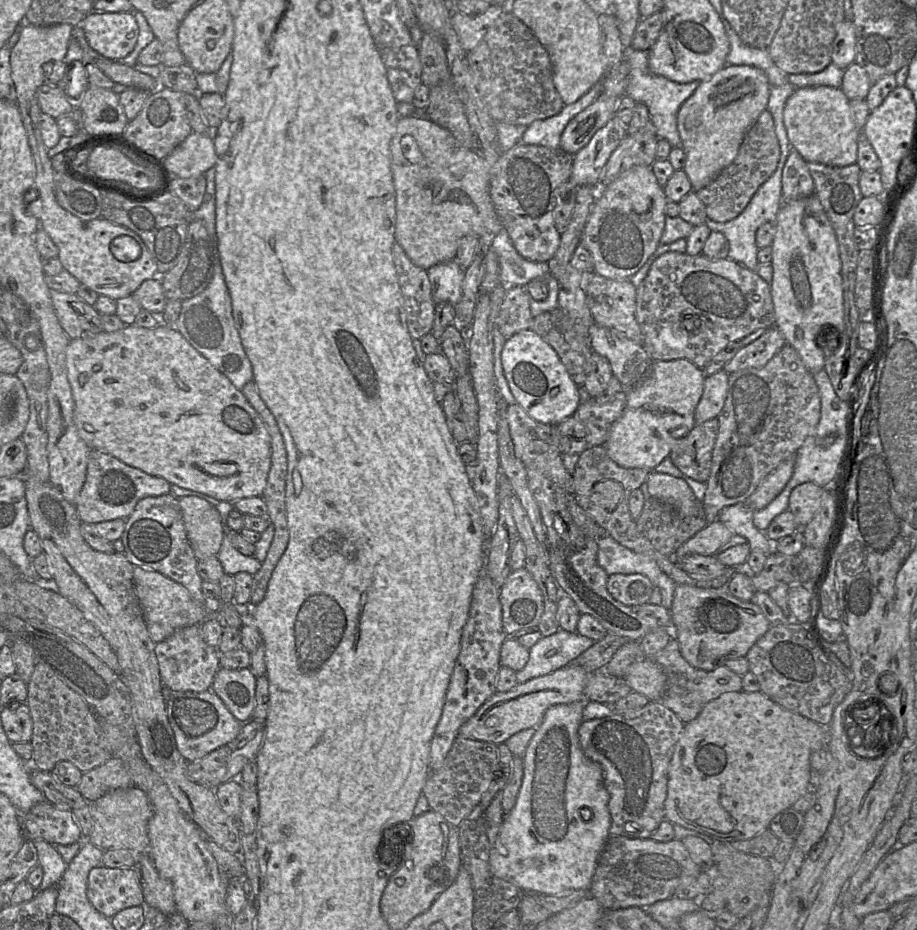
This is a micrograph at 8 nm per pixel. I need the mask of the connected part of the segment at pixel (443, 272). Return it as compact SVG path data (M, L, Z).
M455 260L433 265L427 269L435 304L447 302L455 306L462 297L466 269Z

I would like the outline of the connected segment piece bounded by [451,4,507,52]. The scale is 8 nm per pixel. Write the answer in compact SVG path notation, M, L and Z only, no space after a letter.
M492 4L479 15L467 15L457 10L452 12L451 24L457 33L462 48L466 52L474 49L506 9L507 6Z

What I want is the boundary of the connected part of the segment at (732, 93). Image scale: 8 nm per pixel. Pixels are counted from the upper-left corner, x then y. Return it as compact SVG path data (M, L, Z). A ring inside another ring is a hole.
M726 65L709 80L702 81L695 92L680 107L677 115L677 128L685 153L684 171L694 191L709 185L715 177L736 158L748 130L767 108L770 84L766 74L748 65Z

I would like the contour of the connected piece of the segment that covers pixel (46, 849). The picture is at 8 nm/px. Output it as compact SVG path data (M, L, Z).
M30 840L34 843L38 853L38 864L43 869L43 879L37 891L45 890L52 886L57 886L62 879L67 864L61 855L54 848L53 844L43 840Z

